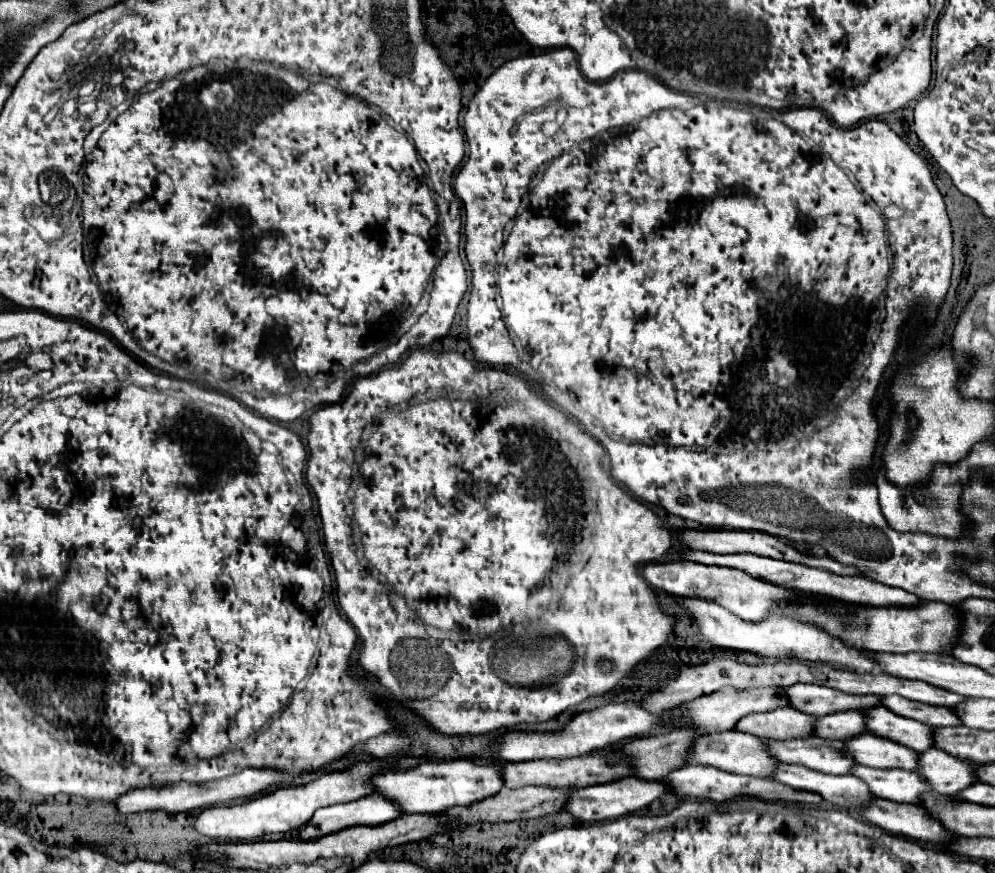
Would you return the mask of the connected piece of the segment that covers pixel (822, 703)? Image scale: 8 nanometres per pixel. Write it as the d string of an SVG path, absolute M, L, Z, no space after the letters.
M794 684L786 688L786 694L790 698L790 706L814 716L828 716L832 712L856 708L870 710L874 706L880 706L880 696L852 696L818 684Z

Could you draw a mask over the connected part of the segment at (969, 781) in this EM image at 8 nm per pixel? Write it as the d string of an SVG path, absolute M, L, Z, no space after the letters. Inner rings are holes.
M930 748L928 752L920 754L920 768L916 772L944 796L954 796L978 782L976 764L970 760L960 760L938 748Z

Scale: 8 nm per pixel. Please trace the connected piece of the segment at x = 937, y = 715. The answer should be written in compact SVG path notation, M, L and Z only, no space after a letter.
M884 696L882 698L882 706L890 708L892 712L896 712L900 716L922 720L924 724L930 724L934 728L940 728L940 726L960 726L962 724L960 716L956 716L956 712L952 708L928 706L928 704L904 700L902 696Z

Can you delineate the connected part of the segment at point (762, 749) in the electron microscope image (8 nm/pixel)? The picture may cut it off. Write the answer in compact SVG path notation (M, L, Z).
M726 730L726 732L716 732L702 736L694 742L690 750L690 760L688 764L704 764L704 766L716 766L726 772L738 772L738 774L750 774L750 776L768 776L768 772L774 772L780 764L772 752L768 752L768 740L748 734L748 732L738 732L738 730Z

